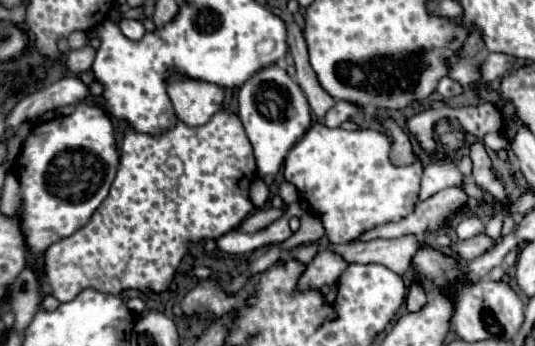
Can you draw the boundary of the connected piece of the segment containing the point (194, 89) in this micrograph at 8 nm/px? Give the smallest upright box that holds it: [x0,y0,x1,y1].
[168,77,224,127]

